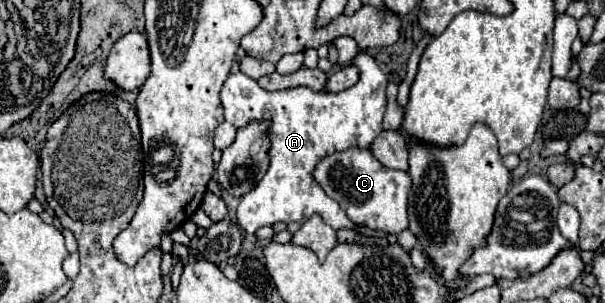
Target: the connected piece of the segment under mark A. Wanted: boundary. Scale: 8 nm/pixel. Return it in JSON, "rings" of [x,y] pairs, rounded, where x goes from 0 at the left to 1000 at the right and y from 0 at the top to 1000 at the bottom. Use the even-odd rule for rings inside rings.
{"rings":[[[593,175],[583,201],[593,228],[593,267],[564,300],[564,307],[534,307],[514,300],[504,287],[471,294],[458,307],[438,307],[421,261],[402,241],[382,241],[365,294],[365,347],[372,360],[372,399],[382,413],[405,419],[412,399],[441,393],[448,406],[445,452],[448,452],[448,545],[428,611],[398,650],[392,683],[392,736],[405,769],[421,769],[435,743],[451,743],[458,729],[491,729],[504,736],[517,703],[527,703],[540,743],[554,762],[564,749],[587,756],[607,782],[636,782],[630,762],[603,756],[597,743],[583,743],[570,696],[537,650],[537,630],[517,597],[517,545],[531,518],[540,518],[554,498],[570,498],[574,485],[593,479],[607,492],[617,472],[617,452],[630,439],[630,399],[640,347],[636,287],[640,248],[620,208],[617,188]]]}

